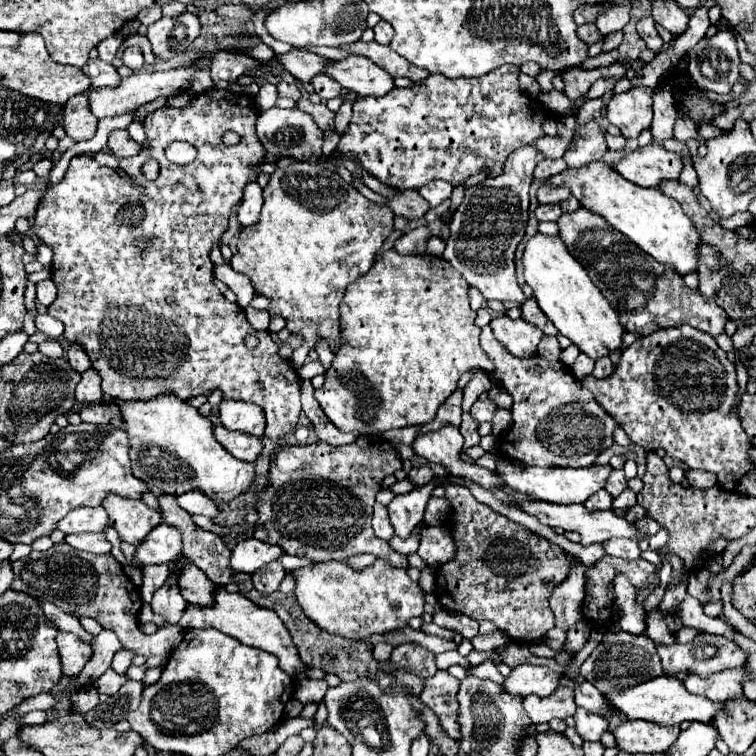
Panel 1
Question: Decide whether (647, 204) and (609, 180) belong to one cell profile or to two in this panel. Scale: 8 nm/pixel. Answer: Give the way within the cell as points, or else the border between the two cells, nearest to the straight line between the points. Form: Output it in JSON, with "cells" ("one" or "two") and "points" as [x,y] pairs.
{"cells":"one","points":[[625,195]]}

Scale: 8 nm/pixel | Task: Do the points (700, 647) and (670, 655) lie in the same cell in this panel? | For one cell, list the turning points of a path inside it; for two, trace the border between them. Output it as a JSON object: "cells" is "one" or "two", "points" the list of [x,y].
{"cells":"one","points":[[672,650]]}

